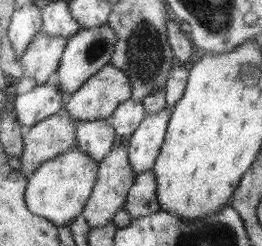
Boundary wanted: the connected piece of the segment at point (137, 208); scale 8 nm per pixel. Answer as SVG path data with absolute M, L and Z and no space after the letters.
M153 169L136 175L134 184L130 187L123 208L132 220L152 215L159 210L156 195L156 176Z

